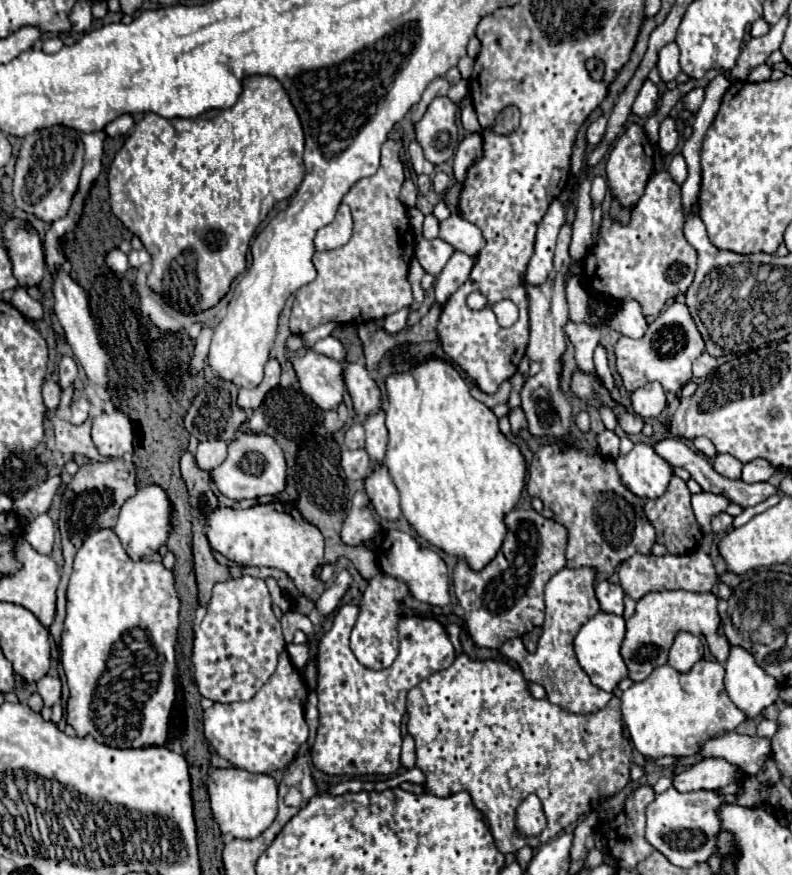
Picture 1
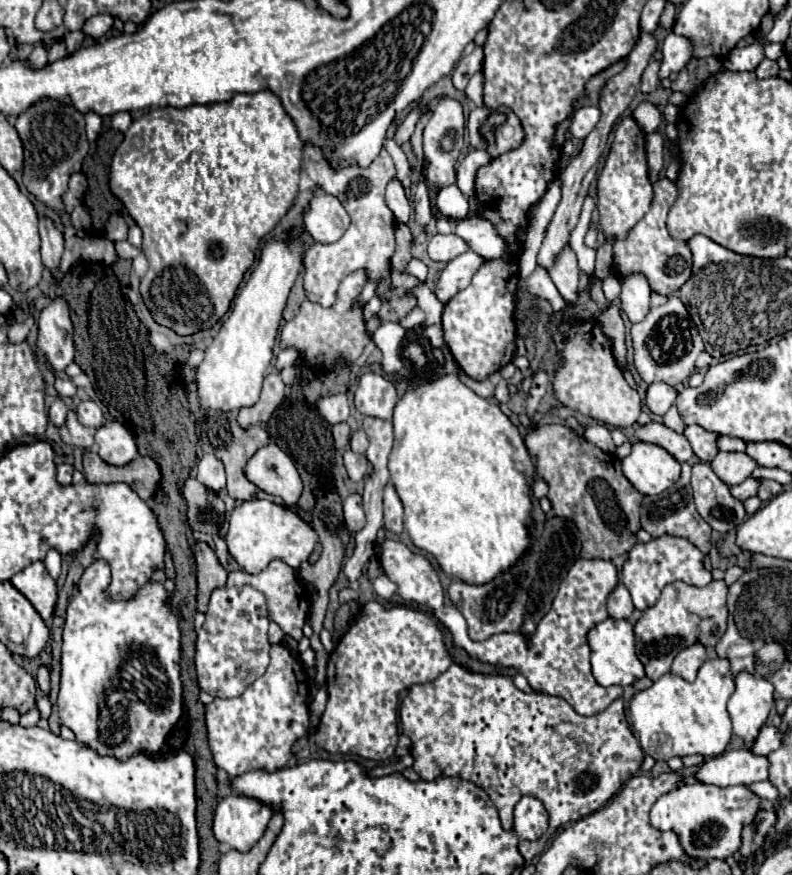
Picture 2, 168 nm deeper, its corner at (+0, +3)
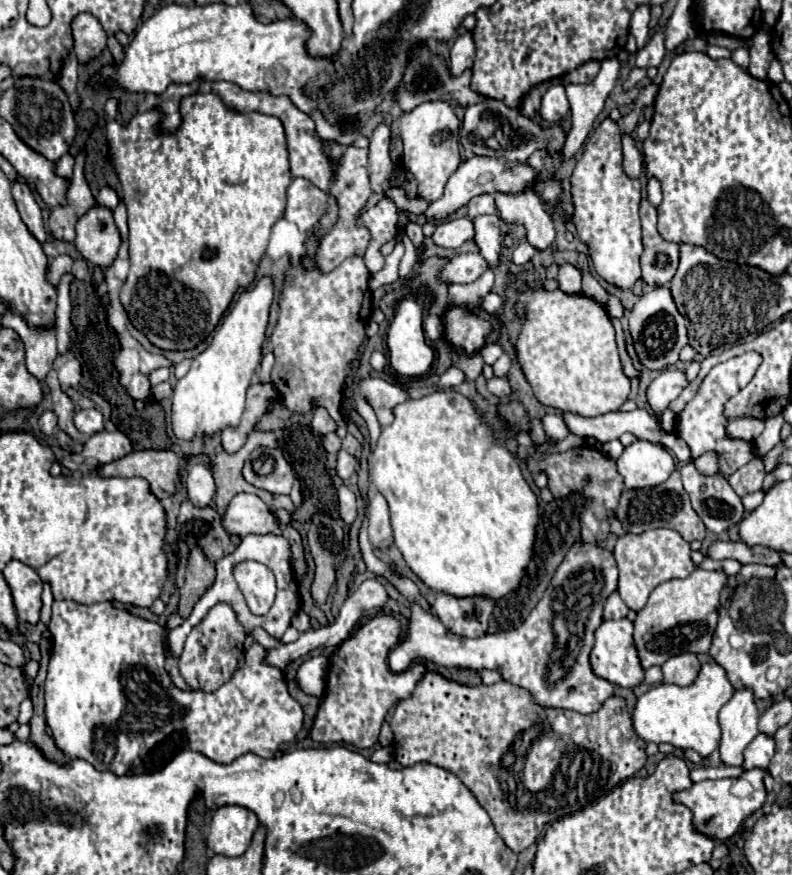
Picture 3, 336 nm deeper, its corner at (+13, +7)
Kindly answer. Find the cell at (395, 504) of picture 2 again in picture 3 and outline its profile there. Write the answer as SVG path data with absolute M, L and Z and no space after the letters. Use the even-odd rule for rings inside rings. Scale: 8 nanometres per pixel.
M374 493L370 497L370 525L368 525L368 535L374 547L386 549L394 539L392 539L392 527L390 527L390 509L382 493Z

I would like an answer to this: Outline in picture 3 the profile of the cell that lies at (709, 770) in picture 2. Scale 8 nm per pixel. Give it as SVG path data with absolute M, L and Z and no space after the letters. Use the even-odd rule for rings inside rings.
M758 735L746 749L744 749L744 763L742 769L766 769L770 759L774 757L774 739L766 735Z

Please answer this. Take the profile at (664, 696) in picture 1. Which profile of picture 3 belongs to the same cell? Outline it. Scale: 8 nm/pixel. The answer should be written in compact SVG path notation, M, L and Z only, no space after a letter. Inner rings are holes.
M704 663L692 685L680 687L660 683L640 695L632 709L632 725L640 739L646 743L670 743L676 749L694 749L702 757L708 757L720 743L718 711L732 697L734 687L726 679L724 669L718 663Z

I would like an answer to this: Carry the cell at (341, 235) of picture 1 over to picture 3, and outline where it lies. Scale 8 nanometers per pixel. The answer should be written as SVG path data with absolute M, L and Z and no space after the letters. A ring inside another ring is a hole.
M292 179L284 217L298 225L302 233L312 231L330 209L330 197L306 179Z

